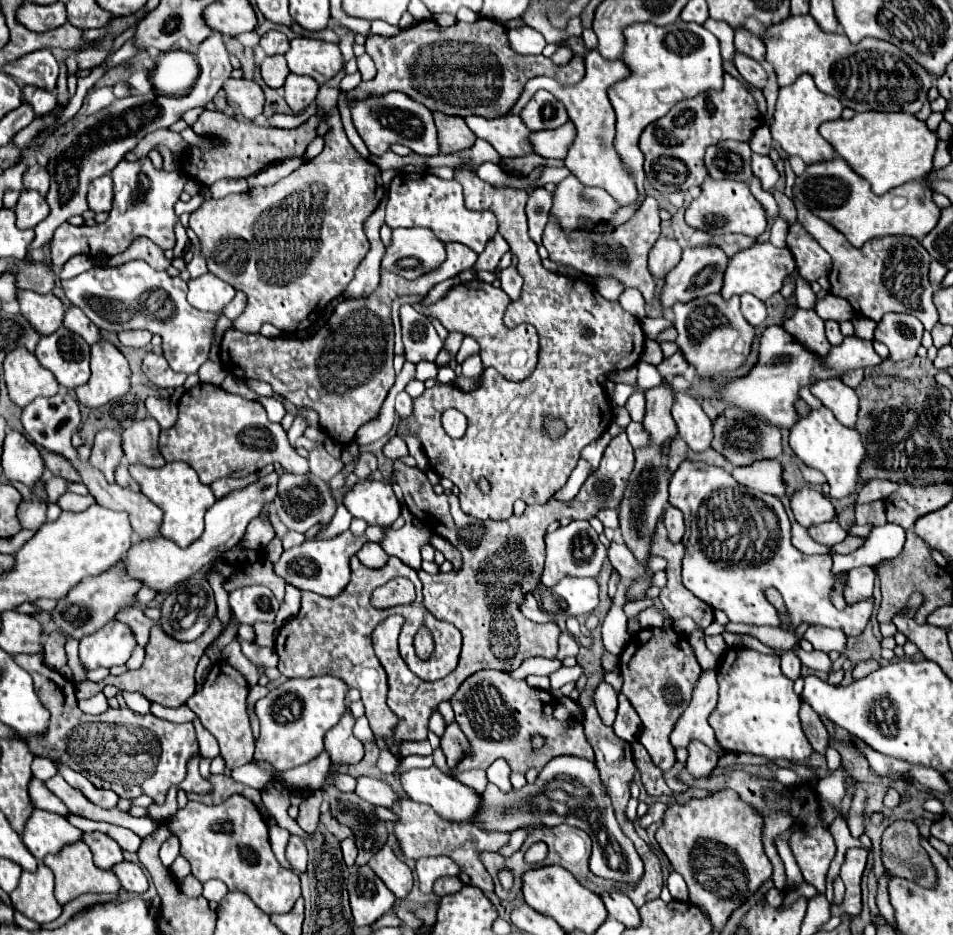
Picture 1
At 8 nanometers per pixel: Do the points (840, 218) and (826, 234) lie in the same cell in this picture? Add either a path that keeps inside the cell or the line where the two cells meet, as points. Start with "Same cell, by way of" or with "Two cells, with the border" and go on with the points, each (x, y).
Two cells, with the border (801, 203), (815, 216), (824, 219), (826, 223), (830, 223), (832, 227), (843, 233), (844, 237), (854, 247), (863, 247), (864, 243), (874, 239)

